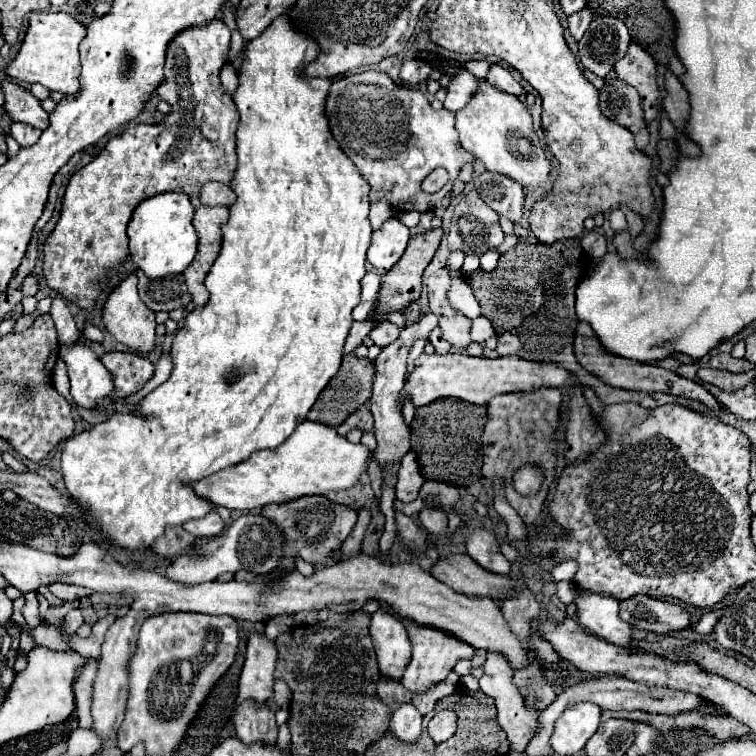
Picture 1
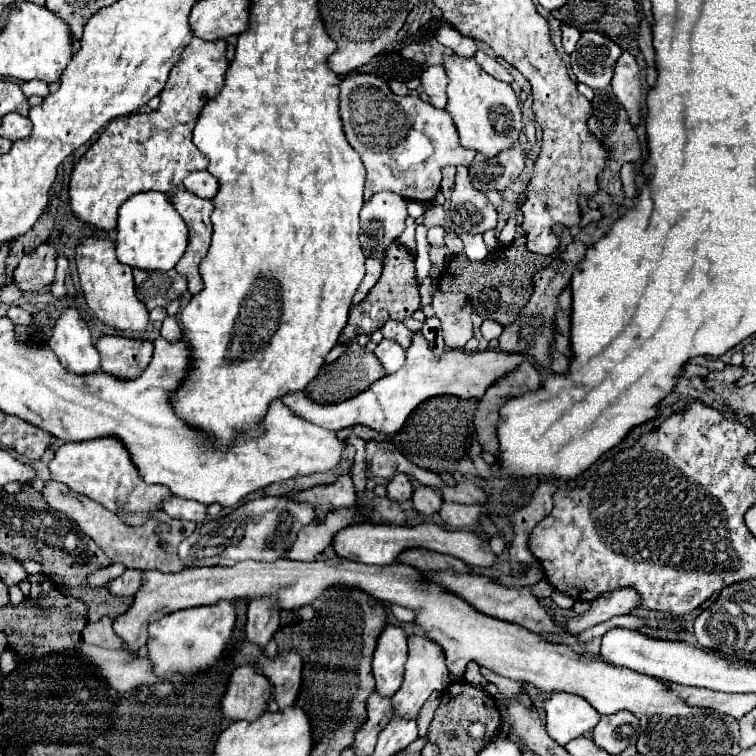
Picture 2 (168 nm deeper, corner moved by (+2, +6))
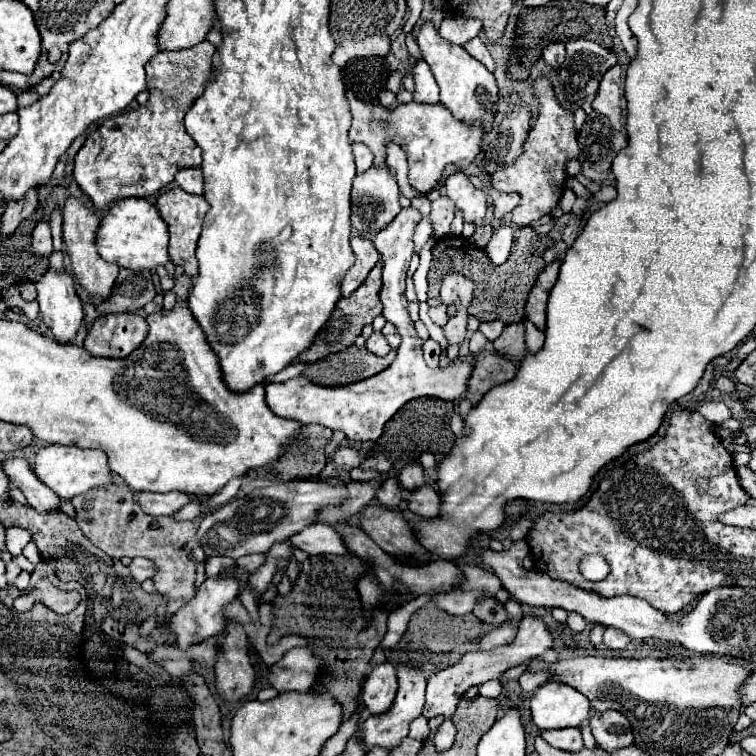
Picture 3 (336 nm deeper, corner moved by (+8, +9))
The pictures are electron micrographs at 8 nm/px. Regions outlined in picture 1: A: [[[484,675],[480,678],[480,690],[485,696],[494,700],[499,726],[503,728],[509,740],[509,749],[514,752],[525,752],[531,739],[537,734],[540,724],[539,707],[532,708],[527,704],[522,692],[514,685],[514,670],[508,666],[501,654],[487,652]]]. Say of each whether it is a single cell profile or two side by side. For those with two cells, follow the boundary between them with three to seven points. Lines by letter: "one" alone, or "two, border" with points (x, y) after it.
A: one

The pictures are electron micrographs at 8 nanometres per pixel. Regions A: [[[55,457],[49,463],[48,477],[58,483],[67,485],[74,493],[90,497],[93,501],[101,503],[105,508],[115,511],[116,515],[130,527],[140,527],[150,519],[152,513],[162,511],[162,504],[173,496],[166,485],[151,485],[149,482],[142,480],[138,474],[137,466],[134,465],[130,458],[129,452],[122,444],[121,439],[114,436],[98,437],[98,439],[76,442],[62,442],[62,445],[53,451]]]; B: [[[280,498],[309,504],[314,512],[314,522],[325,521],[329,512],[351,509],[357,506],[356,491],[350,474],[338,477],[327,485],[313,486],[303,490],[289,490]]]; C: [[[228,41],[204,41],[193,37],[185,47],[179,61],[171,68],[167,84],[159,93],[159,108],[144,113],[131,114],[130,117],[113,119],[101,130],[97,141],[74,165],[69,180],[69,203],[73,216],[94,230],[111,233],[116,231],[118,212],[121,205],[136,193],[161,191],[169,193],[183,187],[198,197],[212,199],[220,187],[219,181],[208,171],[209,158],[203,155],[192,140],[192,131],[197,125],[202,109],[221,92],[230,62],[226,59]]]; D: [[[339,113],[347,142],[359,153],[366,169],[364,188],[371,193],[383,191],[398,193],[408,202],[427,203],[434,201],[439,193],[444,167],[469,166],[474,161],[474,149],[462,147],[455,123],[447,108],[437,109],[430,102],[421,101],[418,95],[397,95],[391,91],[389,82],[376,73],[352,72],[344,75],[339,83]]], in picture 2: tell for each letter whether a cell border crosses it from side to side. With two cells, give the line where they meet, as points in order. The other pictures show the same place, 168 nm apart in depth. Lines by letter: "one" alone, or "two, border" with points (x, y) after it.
A: one
B: one
C: two, border (207, 170), (194, 170), (182, 181), (182, 186)
D: one

